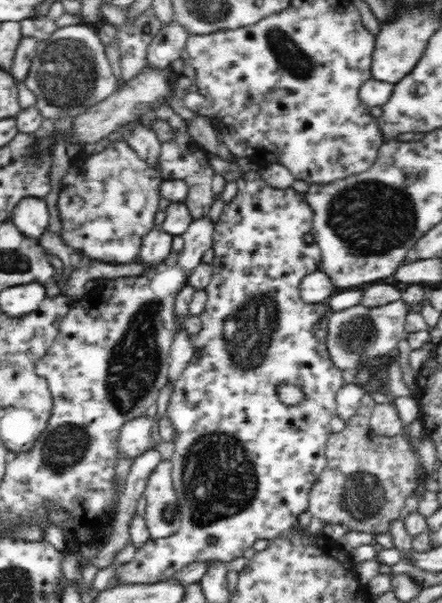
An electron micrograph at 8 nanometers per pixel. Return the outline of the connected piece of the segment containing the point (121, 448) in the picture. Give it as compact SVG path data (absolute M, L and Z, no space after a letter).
M142 415L126 422L118 436L118 452L130 459L138 458L142 453L154 447L152 442L153 418Z

